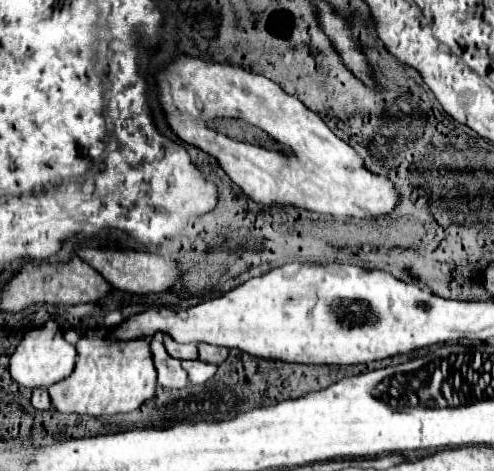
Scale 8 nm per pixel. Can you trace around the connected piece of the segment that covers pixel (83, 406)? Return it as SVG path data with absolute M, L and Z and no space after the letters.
M82 337L76 345L78 357L74 373L64 379L64 383L56 383L48 387L52 407L58 413L76 413L76 415L92 415L92 417L104 417L104 415L118 415L118 413L130 413L136 411L144 401L154 397L156 391L156 369L152 365L152 355L148 349L148 341L132 341L132 343L108 343L102 337Z

